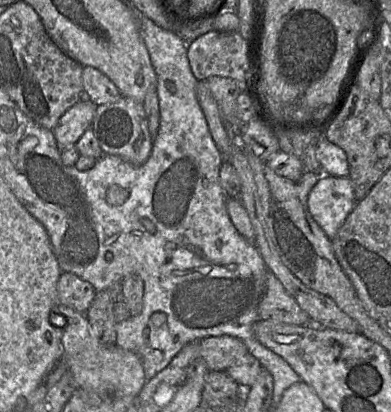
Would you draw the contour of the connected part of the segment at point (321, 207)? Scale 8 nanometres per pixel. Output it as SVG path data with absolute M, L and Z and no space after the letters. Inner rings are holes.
M320 176L308 196L308 209L329 239L333 239L357 204L349 177Z

